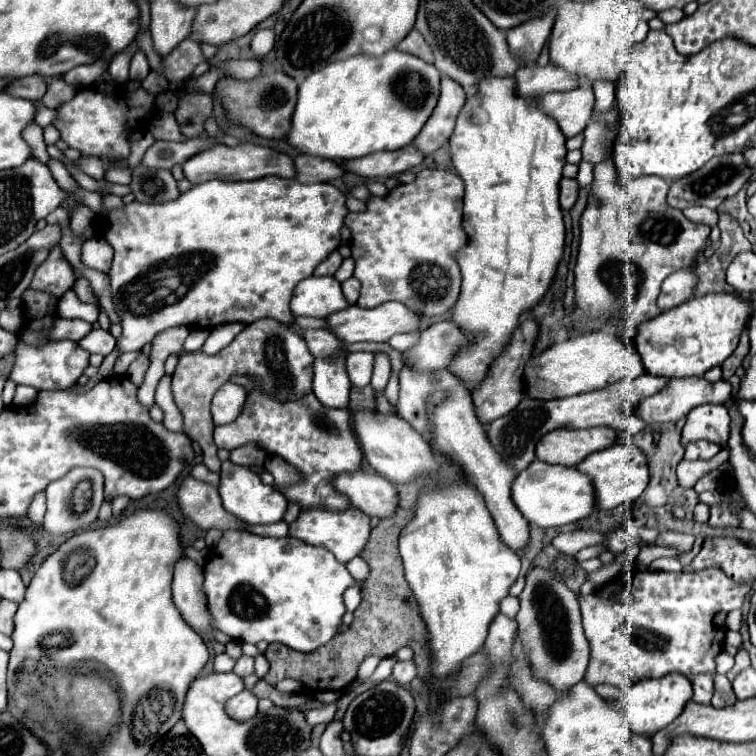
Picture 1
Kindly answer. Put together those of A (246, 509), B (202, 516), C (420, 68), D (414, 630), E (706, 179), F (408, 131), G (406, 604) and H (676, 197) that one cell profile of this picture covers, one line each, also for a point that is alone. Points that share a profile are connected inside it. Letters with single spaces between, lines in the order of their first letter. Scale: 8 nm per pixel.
A
B
C F
D G
E H

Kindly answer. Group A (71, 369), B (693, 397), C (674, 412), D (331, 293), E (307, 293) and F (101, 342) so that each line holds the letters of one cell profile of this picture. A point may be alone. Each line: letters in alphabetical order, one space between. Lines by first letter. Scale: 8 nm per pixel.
A
B C
D E
F

